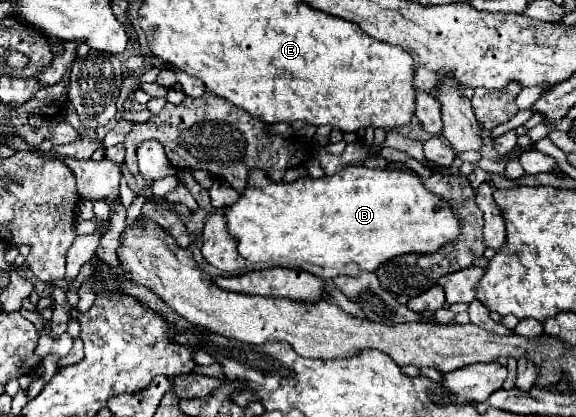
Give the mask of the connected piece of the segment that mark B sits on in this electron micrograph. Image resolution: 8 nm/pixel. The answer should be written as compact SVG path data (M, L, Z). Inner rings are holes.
M353 165L353 167L345 167L341 171L337 171L333 177L321 177L321 179L297 179L293 183L273 183L269 179L265 179L261 175L261 171L253 171L253 175L249 175L249 187L245 189L245 193L239 197L237 203L233 203L227 213L227 227L229 233L233 233L233 237L237 237L239 241L239 253L249 261L249 263L263 263L263 265L279 265L279 267L291 267L291 269L303 269L323 281L335 277L335 275L359 275L359 271L377 271L379 265L383 265L385 261L399 257L399 255L407 255L407 253L435 253L439 251L445 243L451 243L453 239L457 239L461 235L461 221L459 217L453 213L451 205L441 199L439 195L435 195L433 191L429 191L423 183L421 177L415 175L411 169L403 171L403 169L389 169L389 167L365 167L365 165Z

